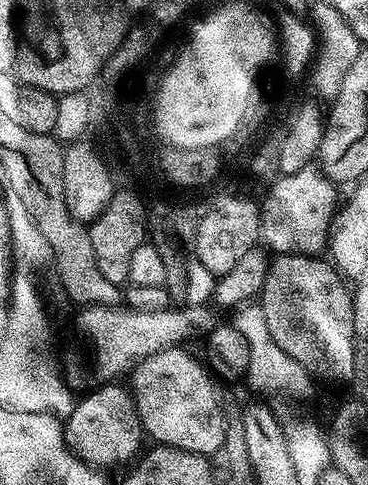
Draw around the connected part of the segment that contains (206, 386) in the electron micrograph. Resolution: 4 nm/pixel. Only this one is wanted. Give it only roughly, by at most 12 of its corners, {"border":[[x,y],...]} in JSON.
{"border":[[183,349],[129,373],[155,445],[214,455],[225,441],[216,382]]}

